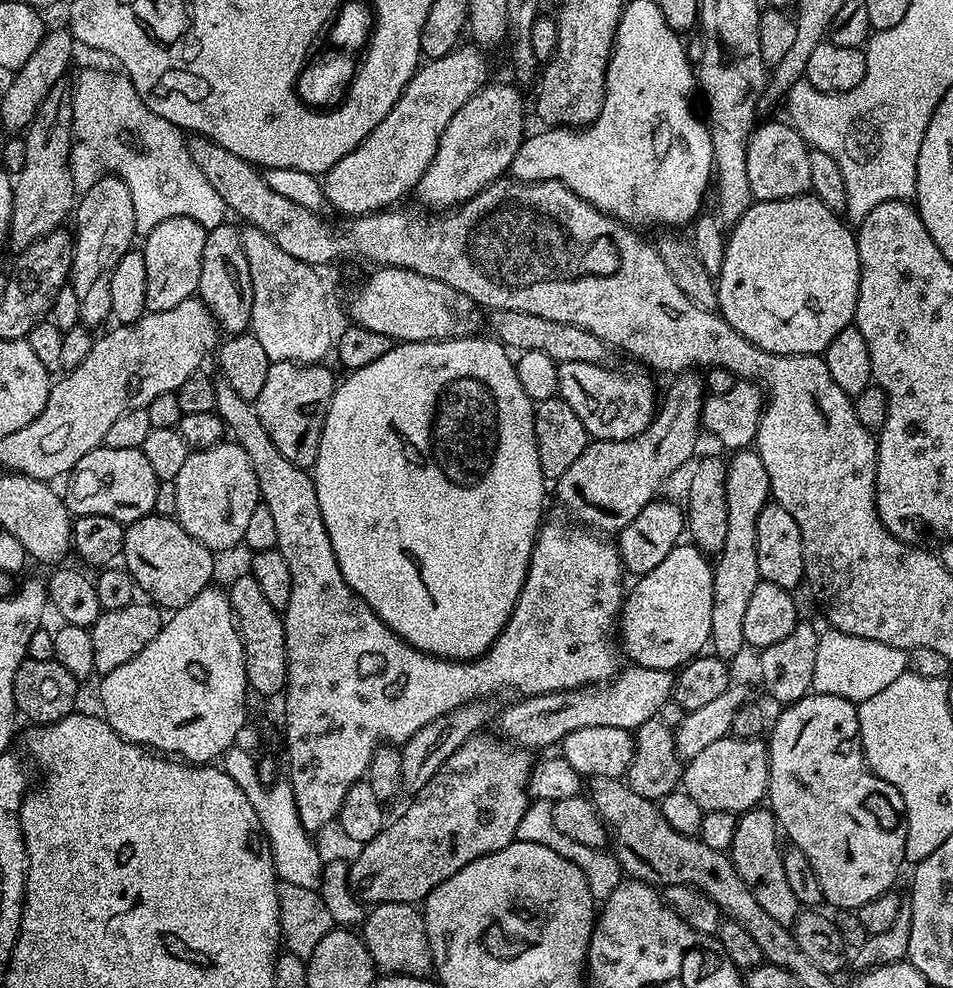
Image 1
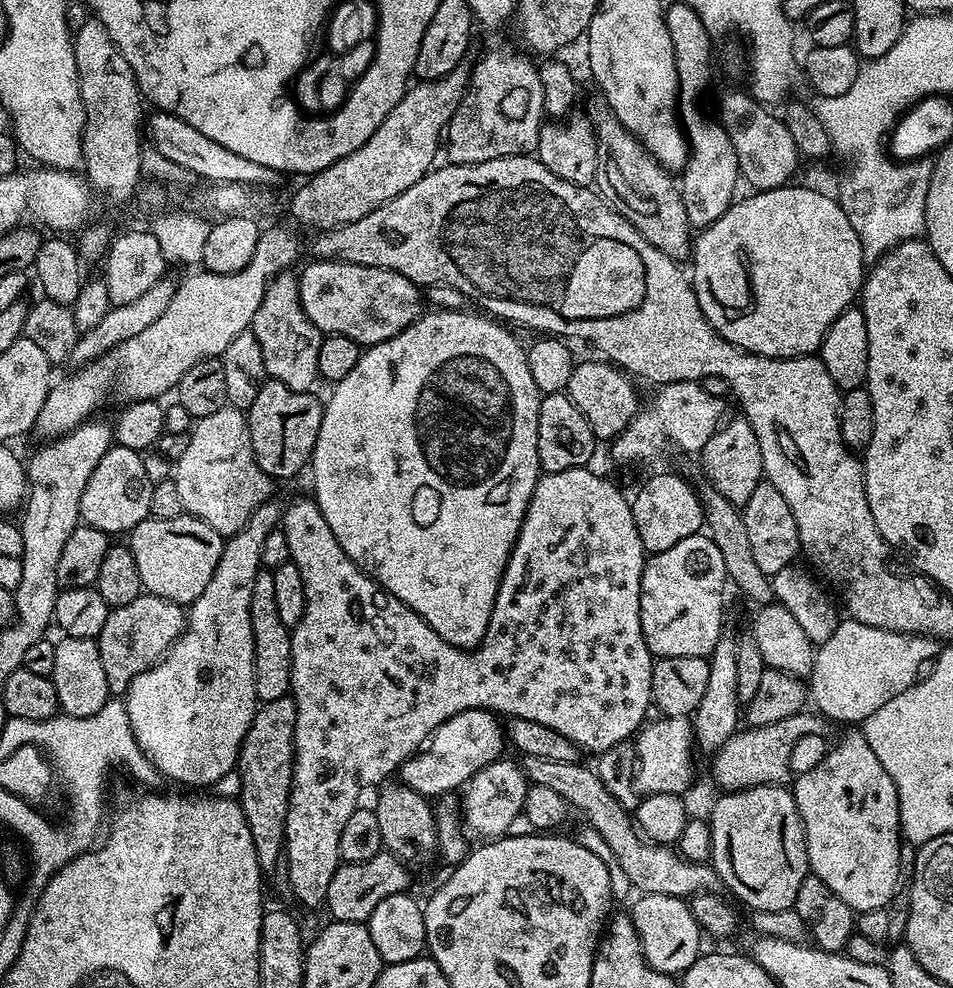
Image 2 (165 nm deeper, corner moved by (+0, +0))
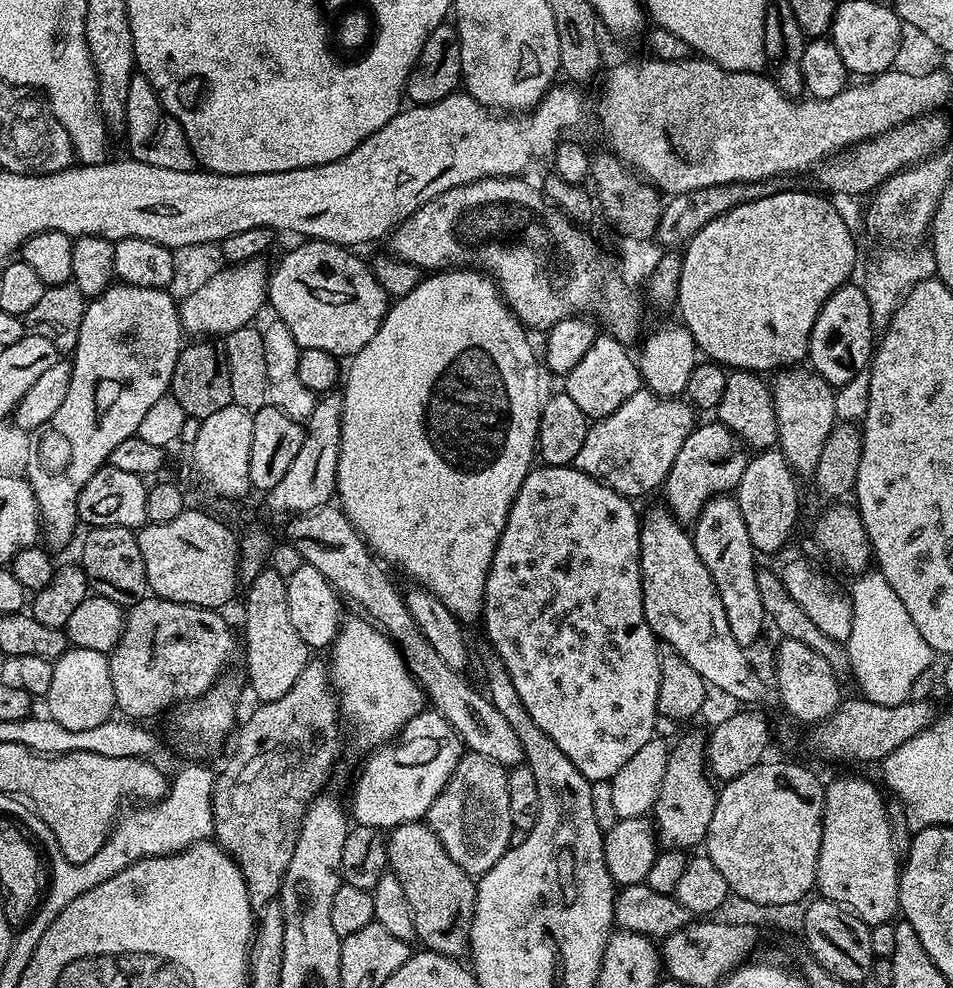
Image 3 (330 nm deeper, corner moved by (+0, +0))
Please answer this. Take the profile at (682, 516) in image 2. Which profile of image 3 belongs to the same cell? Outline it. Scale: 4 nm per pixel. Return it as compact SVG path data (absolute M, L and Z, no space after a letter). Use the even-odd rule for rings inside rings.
M719 422L711 423L697 423L693 427L686 442L682 442L682 450L678 450L678 458L674 458L674 466L670 466L662 485L663 503L681 522L695 522L708 500L735 490L750 459L749 449L732 435L729 428Z

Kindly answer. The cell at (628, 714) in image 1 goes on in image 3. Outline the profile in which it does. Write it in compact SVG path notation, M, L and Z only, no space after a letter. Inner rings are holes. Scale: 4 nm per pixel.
M435 710L419 712L417 716L410 718L410 722L406 722L406 726L395 740L390 740L375 749L365 759L369 760L360 768L360 777L356 780L356 793L352 796L352 808L350 804L351 819L356 824L365 824L381 830L391 830L411 820L423 821L434 798L442 794L450 774L454 774L465 751L464 745L460 742L460 735L454 730L454 726L450 726L450 722L446 722L446 718L442 718L440 712Z

